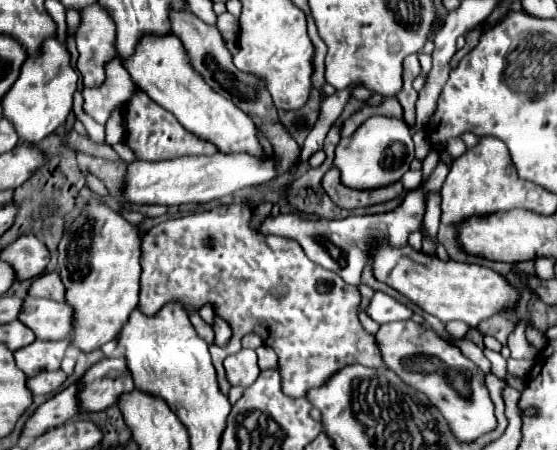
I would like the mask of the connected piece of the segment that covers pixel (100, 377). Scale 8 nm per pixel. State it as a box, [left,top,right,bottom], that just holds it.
[77,358,133,412]

